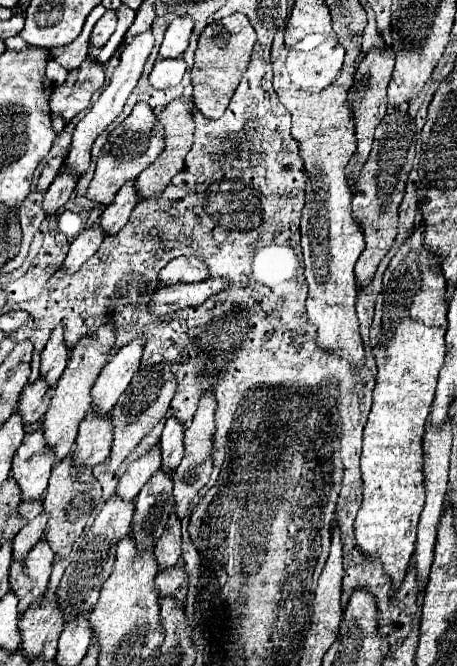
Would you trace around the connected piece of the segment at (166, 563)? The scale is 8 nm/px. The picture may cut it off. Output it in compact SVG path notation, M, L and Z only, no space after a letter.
M172 514L166 522L162 538L154 546L154 556L158 560L158 568L160 570L172 568L178 562L180 554L182 554L182 548L180 548L180 520Z

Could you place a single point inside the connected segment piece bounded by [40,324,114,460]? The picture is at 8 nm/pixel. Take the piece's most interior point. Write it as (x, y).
(70, 402)

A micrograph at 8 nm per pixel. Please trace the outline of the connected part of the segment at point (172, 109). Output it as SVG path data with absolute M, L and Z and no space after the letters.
M178 98L178 100L170 102L158 114L158 122L164 126L164 132L166 132L166 146L164 146L162 154L136 178L136 192L138 192L140 200L160 196L164 192L164 188L170 184L172 176L184 168L184 156L192 146L192 134L194 134L194 120L190 116L190 108L192 108L192 100Z

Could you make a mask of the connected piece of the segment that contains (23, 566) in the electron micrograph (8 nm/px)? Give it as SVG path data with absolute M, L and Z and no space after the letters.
M38 542L34 550L30 550L30 558L26 562L14 562L10 566L10 592L18 596L18 614L22 616L32 604L38 604L46 590L50 578L50 566L54 560L54 552L46 542Z

